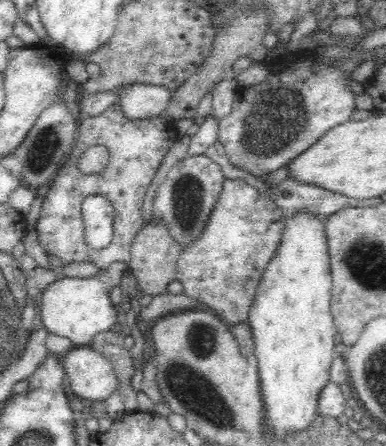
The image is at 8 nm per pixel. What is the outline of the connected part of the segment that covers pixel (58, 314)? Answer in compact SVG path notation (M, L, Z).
M114 262L86 279L62 277L50 283L39 300L42 326L51 334L69 338L75 347L87 346L95 334L108 331L119 322L120 316L117 313L120 309L111 303L107 293L120 283L126 270L129 270L126 262Z

